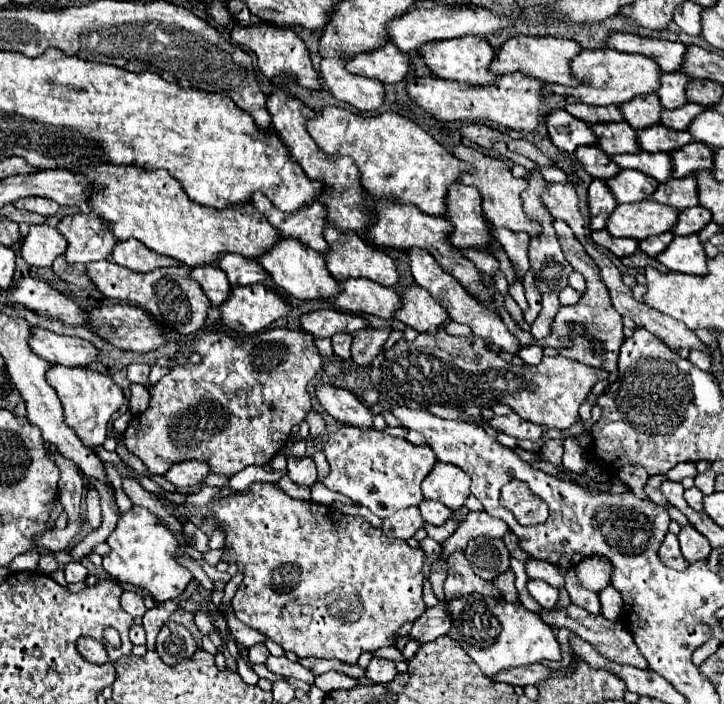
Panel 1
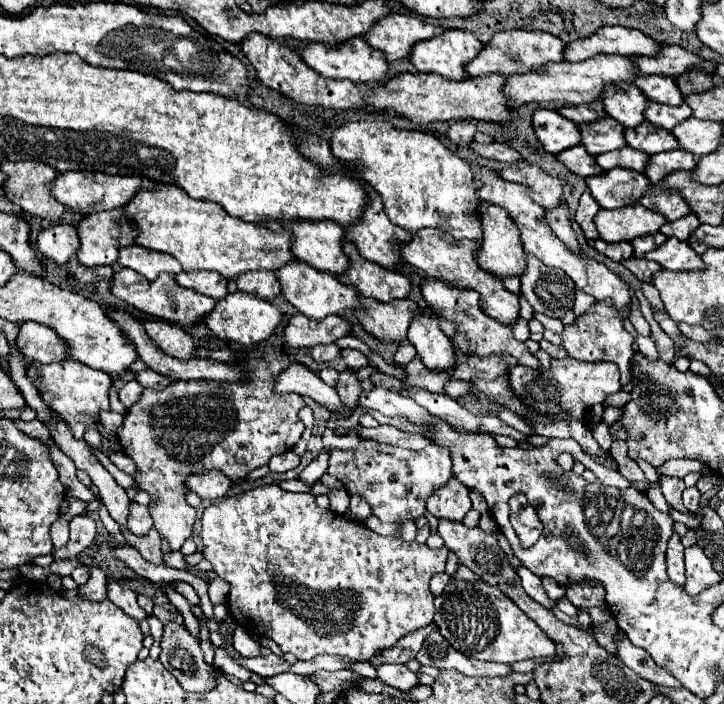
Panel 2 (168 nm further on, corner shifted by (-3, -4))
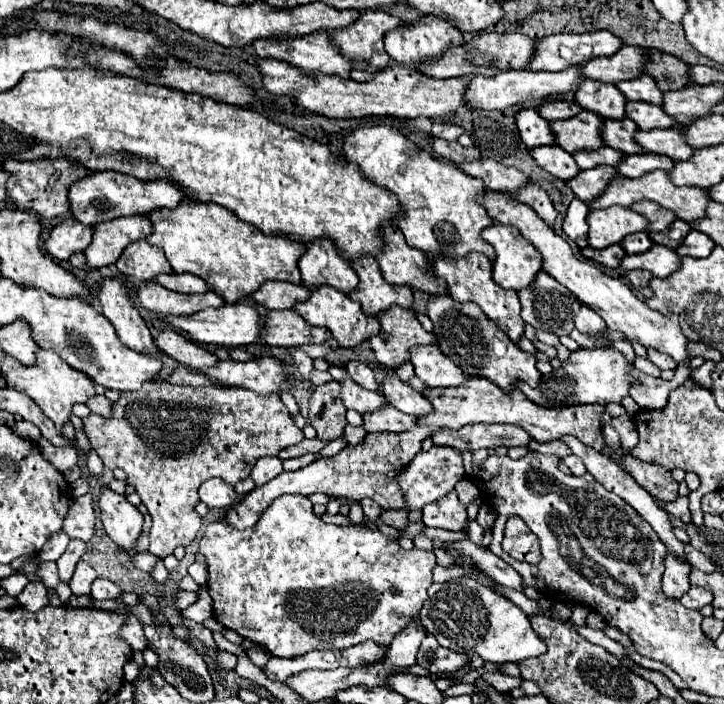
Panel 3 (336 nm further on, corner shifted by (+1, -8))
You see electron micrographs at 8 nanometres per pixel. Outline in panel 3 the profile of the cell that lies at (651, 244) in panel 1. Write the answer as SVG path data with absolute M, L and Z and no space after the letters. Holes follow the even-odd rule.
M640 231L640 233L632 233L628 237L624 237L622 241L622 247L628 255L636 255L636 253L644 253L652 247L652 239L648 237L646 231Z

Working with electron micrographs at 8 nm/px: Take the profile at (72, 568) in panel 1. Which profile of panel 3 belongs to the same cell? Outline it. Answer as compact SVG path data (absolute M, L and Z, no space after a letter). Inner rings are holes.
M78 561L76 565L76 571L70 579L70 589L74 595L86 595L90 593L90 587L92 587L92 581L96 579L96 571L84 563L84 561Z

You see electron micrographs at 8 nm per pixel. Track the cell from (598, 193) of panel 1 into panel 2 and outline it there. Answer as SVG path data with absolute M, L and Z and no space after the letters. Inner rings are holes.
M586 189L584 193L582 193L582 197L580 197L580 203L578 203L578 209L576 209L576 215L574 215L574 219L576 219L576 223L582 227L582 231L584 231L584 235L586 235L586 239L598 239L598 231L596 231L596 227L594 227L594 215L598 213L598 203L596 201L592 201L592 195L590 195L590 191Z

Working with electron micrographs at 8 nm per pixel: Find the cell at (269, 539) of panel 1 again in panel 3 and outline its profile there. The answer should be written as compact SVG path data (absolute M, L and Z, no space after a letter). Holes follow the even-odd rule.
M282 495L278 499L274 499L260 515L260 521L254 527L248 529L236 529L232 527L226 519L216 517L212 523L208 523L204 537L200 539L200 547L198 553L204 555L206 559L206 567L208 567L208 593L214 601L214 617L218 623L222 623L226 629L236 631L240 637L250 639L252 643L264 647L268 653L272 653L274 657L286 657L286 659L294 659L300 657L304 653L310 653L314 649L348 649L354 647L358 643L364 641L374 641L382 647L390 647L390 643L394 641L394 637L404 631L410 623L416 623L418 627L424 629L424 625L420 623L420 609L426 601L426 591L432 585L432 569L436 565L436 557L430 551L420 551L420 549L412 549L406 551L402 549L396 541L384 537L380 531L376 529L360 529L360 527L338 527L338 525L330 525L324 523L320 517L316 517L312 513L312 503L308 501L308 497L304 495Z

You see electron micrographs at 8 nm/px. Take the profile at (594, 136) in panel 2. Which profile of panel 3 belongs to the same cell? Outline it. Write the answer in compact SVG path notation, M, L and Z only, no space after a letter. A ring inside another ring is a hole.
M584 111L568 121L552 123L552 131L556 133L556 145L566 149L568 153L596 151L604 147L602 127L604 119L592 111Z

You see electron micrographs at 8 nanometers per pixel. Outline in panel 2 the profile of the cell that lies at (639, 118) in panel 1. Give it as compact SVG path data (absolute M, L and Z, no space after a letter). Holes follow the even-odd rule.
M608 85L604 89L602 105L610 117L620 121L624 127L638 127L644 121L644 107L648 99L632 85Z

